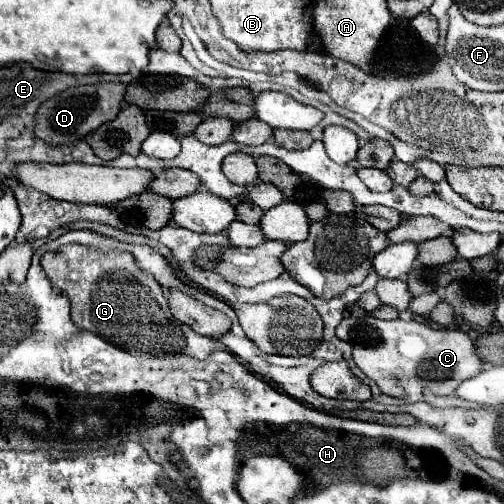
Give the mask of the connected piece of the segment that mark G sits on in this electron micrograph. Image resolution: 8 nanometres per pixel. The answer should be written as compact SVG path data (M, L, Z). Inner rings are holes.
M68 244L60 252L46 252L42 268L50 284L68 296L72 304L72 322L88 332L94 332L122 350L140 350L150 354L188 354L206 360L214 350L224 350L224 344L214 338L192 332L180 324L168 310L168 302L160 284L138 270L130 252L98 254L90 248Z

